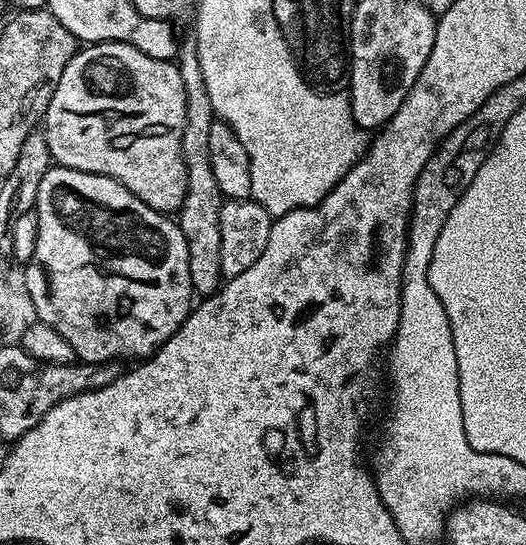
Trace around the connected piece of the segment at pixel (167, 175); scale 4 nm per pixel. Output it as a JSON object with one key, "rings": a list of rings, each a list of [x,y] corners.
{"rings":[[[91,43],[83,46],[74,54],[72,61],[68,61],[68,65],[64,65],[64,73],[60,73],[56,93],[52,93],[52,101],[48,105],[44,120],[44,134],[48,141],[50,158],[59,167],[71,167],[93,175],[107,175],[109,179],[115,179],[117,183],[127,187],[133,195],[140,197],[140,201],[144,201],[144,205],[163,213],[177,213],[182,208],[183,195],[186,192],[186,170],[184,169],[184,157],[180,153],[180,137],[184,131],[185,108],[184,83],[180,81],[177,62],[148,57],[148,53],[140,53],[140,49],[127,43]]]}

